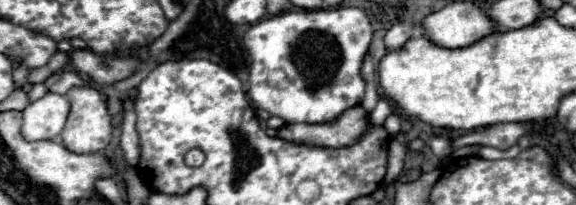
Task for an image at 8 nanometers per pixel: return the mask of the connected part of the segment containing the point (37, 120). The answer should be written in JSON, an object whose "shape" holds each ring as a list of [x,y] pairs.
{"shape":[[[46,93],[22,111],[22,137],[26,141],[60,137],[68,111],[70,103],[64,95]]]}

